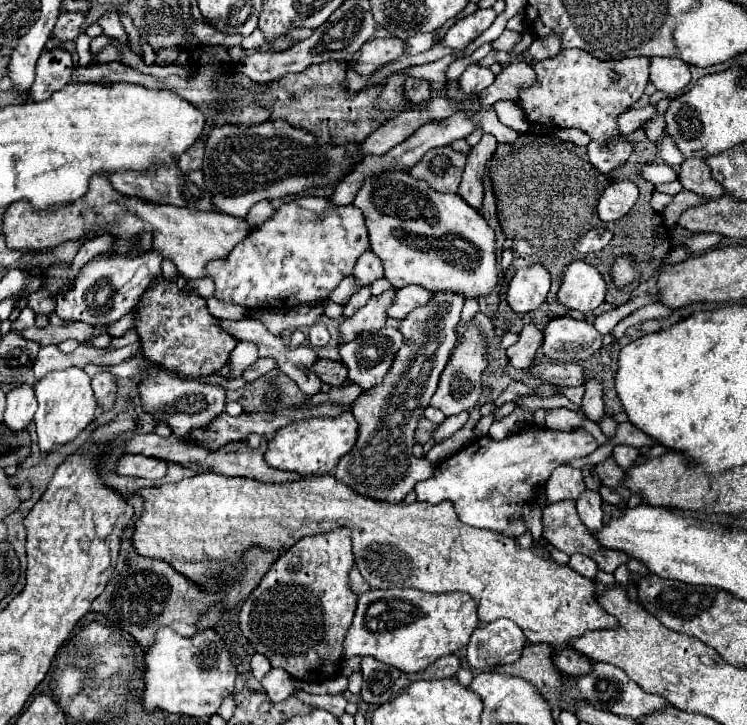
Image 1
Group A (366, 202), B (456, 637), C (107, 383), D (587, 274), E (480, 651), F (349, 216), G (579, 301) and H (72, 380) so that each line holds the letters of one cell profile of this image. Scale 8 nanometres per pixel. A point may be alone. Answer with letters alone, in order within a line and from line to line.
A
B
C
D G
E
F
H

